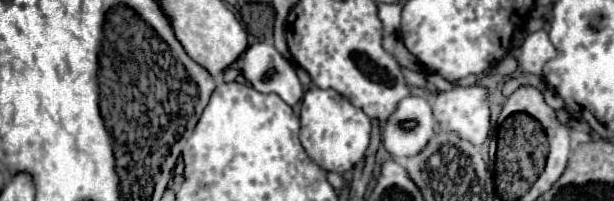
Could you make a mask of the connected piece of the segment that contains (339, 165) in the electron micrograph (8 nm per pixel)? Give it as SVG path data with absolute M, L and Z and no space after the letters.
M313 87L303 95L301 105L301 129L299 129L299 141L307 155L319 163L325 171L333 173L345 173L355 167L365 155L365 149L369 145L371 135L371 119L349 101L341 99L341 95L333 89L319 89Z

